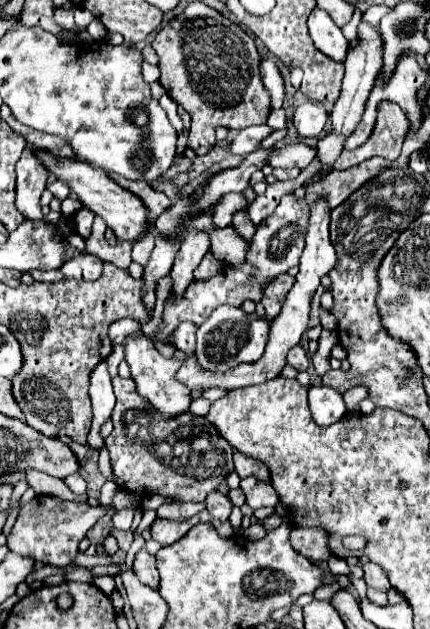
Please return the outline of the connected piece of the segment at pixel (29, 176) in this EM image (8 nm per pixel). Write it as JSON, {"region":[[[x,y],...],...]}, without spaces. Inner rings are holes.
{"region":[[[26,147],[26,149],[24,149],[24,153],[22,153],[22,157],[20,157],[20,161],[16,163],[16,209],[18,209],[26,219],[42,219],[42,221],[57,225],[60,217],[62,217],[61,213],[57,215],[57,220],[43,220],[44,215],[41,212],[40,198],[42,191],[46,189],[46,179],[48,179],[48,171],[46,171],[46,167],[44,167],[44,165],[42,165],[34,155],[32,155],[32,149],[30,149],[30,147]]]}

